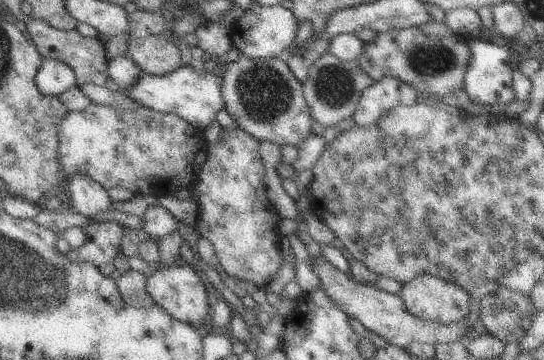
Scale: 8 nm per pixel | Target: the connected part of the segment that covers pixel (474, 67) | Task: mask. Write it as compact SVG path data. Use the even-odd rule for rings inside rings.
M481 40L471 41L469 44L471 59L467 71L463 75L463 89L468 93L473 103L481 105L509 105L516 100L513 90L513 67L511 67L511 50L496 44Z

